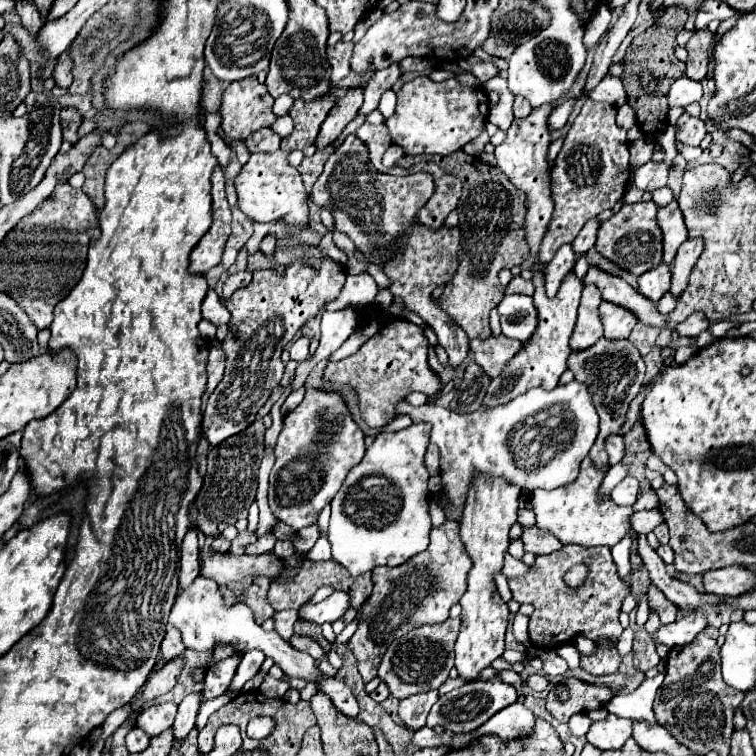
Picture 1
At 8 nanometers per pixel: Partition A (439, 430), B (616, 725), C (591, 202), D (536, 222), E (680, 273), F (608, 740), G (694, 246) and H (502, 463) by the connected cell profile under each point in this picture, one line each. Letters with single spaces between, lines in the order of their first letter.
A H
B F
C
D
E G

